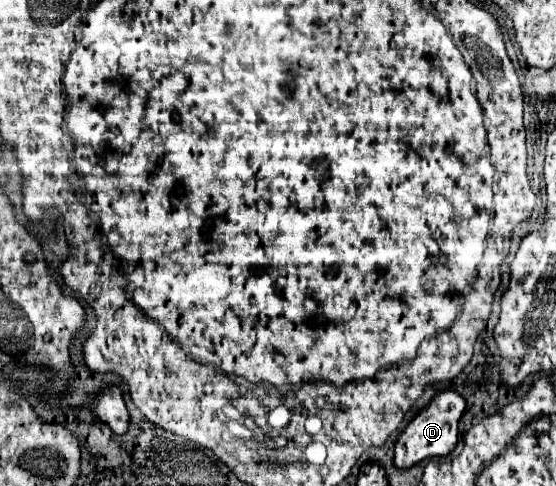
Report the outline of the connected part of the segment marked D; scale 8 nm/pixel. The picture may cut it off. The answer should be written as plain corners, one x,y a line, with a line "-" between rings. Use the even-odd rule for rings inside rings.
442,391
438,393
404,429
404,433
400,435
398,443
396,443
396,457
394,463
400,469
408,469
412,465
416,465
422,459
428,457
442,457
448,455
456,443
458,443
458,421
464,415
466,409
466,401
462,395
458,393
450,393
450,391

